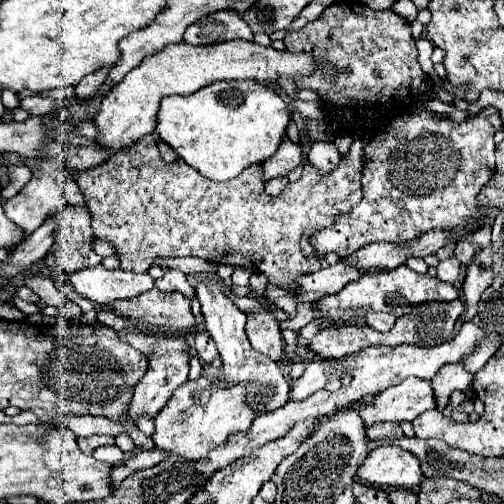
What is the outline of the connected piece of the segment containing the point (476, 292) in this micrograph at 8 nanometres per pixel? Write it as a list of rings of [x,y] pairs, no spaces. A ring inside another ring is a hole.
[[[491,245],[481,249],[471,265],[467,267],[467,275],[463,281],[463,295],[465,295],[465,317],[463,321],[473,321],[473,317],[477,315],[477,303],[481,293],[491,285],[493,281],[493,273],[491,273]]]

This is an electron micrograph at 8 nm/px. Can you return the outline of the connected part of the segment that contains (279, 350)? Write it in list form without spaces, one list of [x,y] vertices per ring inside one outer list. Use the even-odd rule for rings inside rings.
[[[225,287],[225,291],[229,293],[229,297],[233,299],[233,303],[247,313],[247,325],[245,325],[245,333],[249,337],[249,343],[253,345],[255,351],[271,357],[273,361],[281,361],[283,359],[283,345],[285,341],[281,339],[281,327],[279,321],[275,319],[275,315],[265,309],[255,295],[245,295],[245,297],[235,297],[229,287]]]

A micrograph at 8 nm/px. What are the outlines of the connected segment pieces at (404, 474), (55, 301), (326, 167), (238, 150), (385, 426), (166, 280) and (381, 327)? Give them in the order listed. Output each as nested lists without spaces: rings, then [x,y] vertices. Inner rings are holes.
[[[397,445],[377,447],[359,467],[357,475],[371,485],[391,485],[413,489],[423,479],[419,459]]]
[[[29,277],[25,281],[25,285],[29,289],[33,289],[41,297],[41,301],[47,303],[47,305],[53,305],[53,307],[59,307],[59,309],[63,309],[67,305],[67,297],[55,287],[51,277]]]
[[[317,141],[311,145],[307,159],[321,173],[331,173],[335,169],[335,165],[341,161],[341,153],[333,141]]]
[[[219,81],[191,95],[163,97],[155,131],[207,179],[231,181],[243,169],[269,159],[279,149],[289,119],[289,107],[271,87],[257,81]]]
[[[373,423],[369,429],[367,429],[367,437],[371,441],[381,441],[381,439],[401,439],[403,437],[403,431],[397,423]]]
[[[169,269],[161,279],[155,281],[155,287],[161,291],[179,291],[183,293],[187,299],[193,299],[193,287],[187,281],[187,275],[177,271],[177,269]]]
[[[367,313],[367,325],[373,327],[375,331],[381,331],[381,333],[391,331],[395,325],[395,319],[397,317],[391,313]]]

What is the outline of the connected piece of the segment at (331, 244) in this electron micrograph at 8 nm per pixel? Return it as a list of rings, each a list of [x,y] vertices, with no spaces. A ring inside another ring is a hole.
[[[487,107],[463,121],[455,123],[451,119],[433,117],[429,111],[407,111],[393,121],[385,129],[381,129],[365,149],[365,167],[363,167],[363,199],[351,209],[351,213],[343,213],[335,217],[335,223],[317,231],[309,243],[323,257],[327,253],[337,253],[339,257],[347,257],[355,249],[361,249],[373,241],[385,243],[405,243],[415,241],[423,233],[433,229],[455,231],[469,229],[475,231],[477,225],[469,225],[469,221],[477,221],[481,217],[479,193],[491,181],[495,173],[495,131],[503,129],[503,121],[495,107]]]

